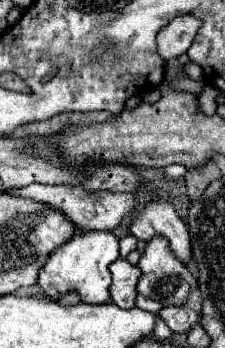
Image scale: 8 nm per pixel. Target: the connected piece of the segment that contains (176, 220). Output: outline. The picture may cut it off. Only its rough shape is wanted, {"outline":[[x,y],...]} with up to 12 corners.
{"outline":[[149,202],[131,232],[167,238],[175,258],[195,270],[187,228],[171,204]]}

